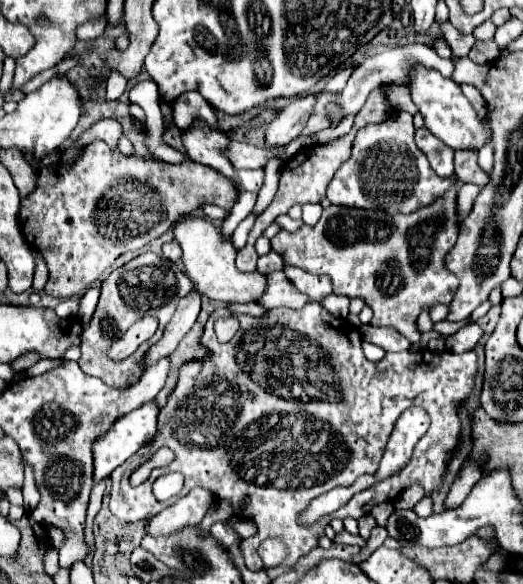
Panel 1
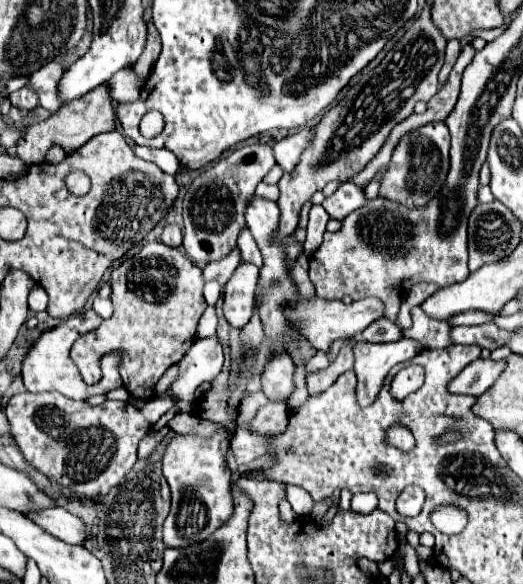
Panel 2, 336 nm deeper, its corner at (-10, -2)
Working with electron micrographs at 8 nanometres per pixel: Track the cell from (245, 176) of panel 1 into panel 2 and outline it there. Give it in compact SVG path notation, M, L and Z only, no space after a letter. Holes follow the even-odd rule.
M258 183L256 195L264 197L264 199L270 199L270 201L276 201L278 199L278 187L276 185L266 185L266 183Z

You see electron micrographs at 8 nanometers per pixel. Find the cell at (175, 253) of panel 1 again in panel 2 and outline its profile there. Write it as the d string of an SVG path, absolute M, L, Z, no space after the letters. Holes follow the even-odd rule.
M166 225L164 227L162 243L168 245L168 247L174 247L174 249L180 249L182 247L182 233L180 233L178 225Z

